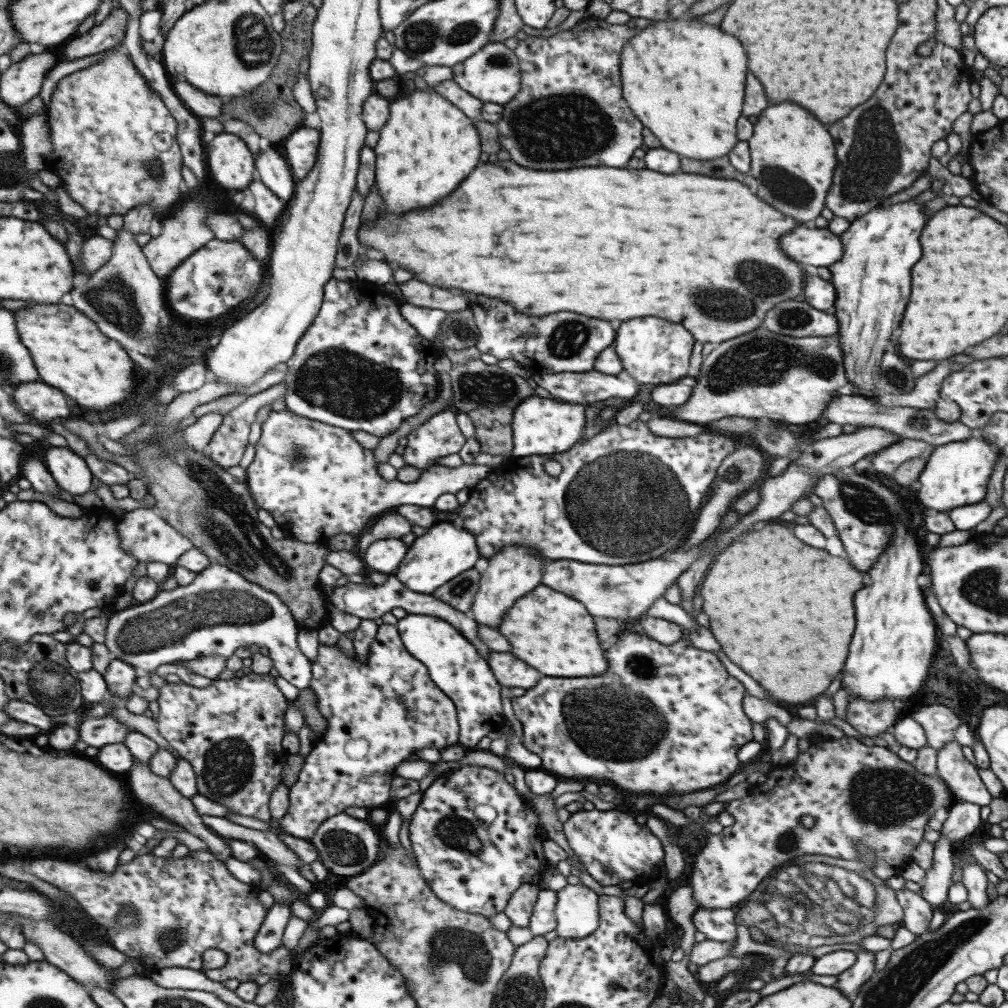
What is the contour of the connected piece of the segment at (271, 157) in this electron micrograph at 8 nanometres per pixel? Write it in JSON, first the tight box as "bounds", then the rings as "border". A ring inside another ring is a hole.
{"bounds":[254,146,295,203],"border":[[[273,146],[268,150],[260,150],[255,156],[254,166],[261,184],[265,184],[280,201],[289,203],[294,195],[295,179],[279,148]]]}

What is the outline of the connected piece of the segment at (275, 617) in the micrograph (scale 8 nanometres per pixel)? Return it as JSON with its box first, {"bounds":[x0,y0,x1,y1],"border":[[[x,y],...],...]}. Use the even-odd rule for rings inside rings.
{"bounds":[102,561,311,690],"border":[[[213,561],[196,573],[191,584],[178,585],[169,591],[159,590],[157,595],[146,603],[133,604],[131,607],[118,611],[114,610],[107,619],[102,643],[110,652],[110,658],[121,660],[131,665],[138,673],[145,674],[163,664],[177,664],[203,656],[216,655],[226,660],[240,646],[250,644],[258,647],[265,646],[278,676],[301,690],[309,686],[311,664],[298,649],[296,643],[298,629],[289,607],[273,595],[273,592],[248,582],[244,576]]]}

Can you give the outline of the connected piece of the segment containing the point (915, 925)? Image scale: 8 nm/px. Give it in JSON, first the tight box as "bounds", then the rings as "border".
{"bounds":[894,889,933,935],"border":[[[907,889],[894,890],[895,898],[902,908],[902,917],[899,926],[906,928],[914,935],[920,935],[928,930],[932,917],[933,907],[921,898],[916,891],[913,893]]]}

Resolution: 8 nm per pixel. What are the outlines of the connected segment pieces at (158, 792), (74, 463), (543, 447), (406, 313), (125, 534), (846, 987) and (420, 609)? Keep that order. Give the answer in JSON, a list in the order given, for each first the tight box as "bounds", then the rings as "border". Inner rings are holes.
[{"bounds":[129,758,231,862],"border":[[[132,758],[131,770],[129,770],[129,784],[131,784],[133,794],[135,794],[145,806],[153,808],[155,812],[163,814],[163,816],[165,816],[164,819],[176,823],[184,828],[185,831],[190,832],[194,837],[202,840],[207,845],[208,851],[217,860],[223,862],[225,858],[231,857],[230,848],[227,847],[227,841],[224,841],[219,835],[215,835],[215,833],[209,831],[202,823],[200,816],[195,812],[195,809],[193,809],[190,800],[181,796],[175,788],[171,786],[167,777],[163,778],[162,776],[153,774],[147,763],[142,763],[136,758]]]},{"bounds":[43,446,91,496],"border":[[[50,446],[43,454],[43,462],[51,478],[61,489],[79,496],[91,486],[91,472],[80,456],[66,447]]]},{"bounds":[512,396,583,456],"border":[[[529,396],[512,409],[512,456],[553,455],[569,450],[583,432],[583,406],[555,402],[549,398]]]},{"bounds":[399,302,445,342],"border":[[[407,302],[400,304],[399,312],[401,317],[411,325],[423,338],[436,342],[438,340],[438,332],[445,311],[435,308],[423,308],[422,306],[413,306]]]},{"bounds":[115,508,192,566],"border":[[[136,508],[121,516],[115,526],[121,552],[133,556],[137,562],[157,562],[175,566],[177,558],[192,548],[192,543],[166,524],[154,509]]]},{"bounds":[833,949,874,998],"border":[[[860,949],[854,955],[856,956],[855,962],[837,975],[837,983],[833,985],[847,998],[874,973],[874,952]]]},{"bounds":[331,575,491,660],"border":[[[388,575],[381,586],[346,583],[344,586],[333,588],[331,603],[337,610],[342,610],[343,612],[365,620],[379,618],[382,614],[390,612],[392,608],[405,609],[409,614],[437,616],[437,618],[441,618],[441,620],[452,624],[477,649],[477,654],[479,654],[483,660],[487,660],[489,654],[491,654],[491,650],[477,638],[476,622],[471,616],[463,612],[457,612],[457,610],[451,608],[448,604],[443,604],[443,602],[431,598],[430,595],[425,596],[425,594],[407,590],[405,586],[395,578],[395,575]]]}]

